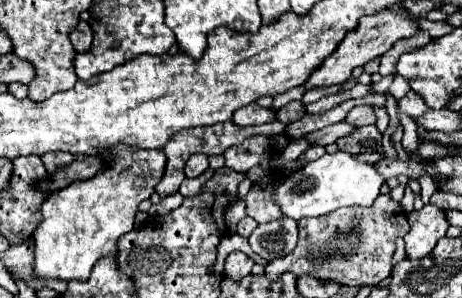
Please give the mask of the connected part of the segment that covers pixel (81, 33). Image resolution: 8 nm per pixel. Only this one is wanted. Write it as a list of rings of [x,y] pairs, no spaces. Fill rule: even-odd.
[[[79,22],[77,28],[69,34],[69,40],[71,40],[71,44],[73,44],[73,48],[75,48],[77,52],[85,52],[85,50],[89,50],[89,46],[91,46],[93,30],[89,28],[87,22]]]

